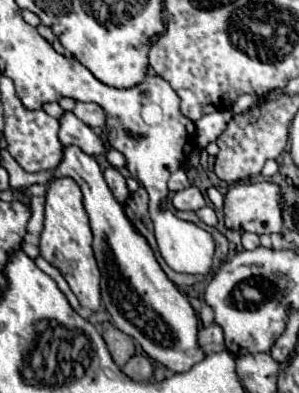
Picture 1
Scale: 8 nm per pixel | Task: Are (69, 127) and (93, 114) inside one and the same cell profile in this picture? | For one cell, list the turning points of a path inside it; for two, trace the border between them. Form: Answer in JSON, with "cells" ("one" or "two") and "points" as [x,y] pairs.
{"cells":"two","points":[[72,112],[82,123],[93,128]]}

